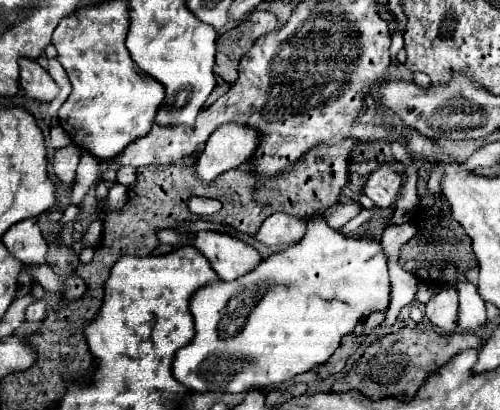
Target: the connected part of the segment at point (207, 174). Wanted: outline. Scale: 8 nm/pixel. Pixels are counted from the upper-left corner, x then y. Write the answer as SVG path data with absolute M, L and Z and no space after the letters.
M224 124L206 140L206 148L192 164L200 180L212 182L218 174L246 162L256 150L258 134L242 124Z

